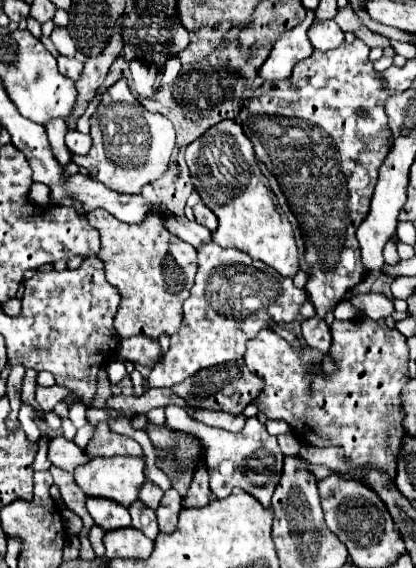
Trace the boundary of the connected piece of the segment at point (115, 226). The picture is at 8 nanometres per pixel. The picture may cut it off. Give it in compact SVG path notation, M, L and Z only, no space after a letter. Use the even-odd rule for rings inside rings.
M100 208L86 214L86 218L91 226L100 233L101 247L99 258L103 260L103 270L107 276L107 282L119 288L121 292L121 302L119 312L115 316L115 328L121 338L131 338L131 336L147 336L151 340L157 340L159 336L175 334L181 326L183 320L183 302L189 296L189 290L193 286L193 278L197 274L197 252L191 244L175 238L173 234L167 232L163 226L163 218L151 214L141 226L133 224L123 224L117 218L101 210Z

